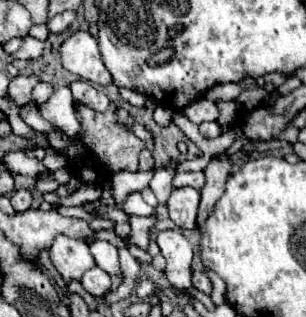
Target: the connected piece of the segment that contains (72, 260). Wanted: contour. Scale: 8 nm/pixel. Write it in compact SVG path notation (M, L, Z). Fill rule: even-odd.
M58 235L54 239L50 247L50 259L56 271L62 275L64 283L80 281L82 275L96 265L88 245L84 241L78 241L66 235Z

